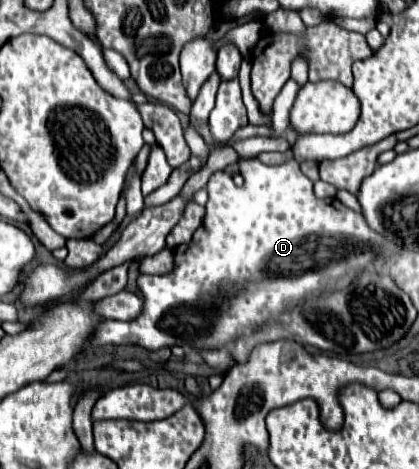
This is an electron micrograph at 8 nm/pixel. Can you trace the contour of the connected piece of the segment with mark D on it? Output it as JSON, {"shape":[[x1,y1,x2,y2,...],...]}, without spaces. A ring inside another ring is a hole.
{"shape":[[240,159,238,161,240,165,240,173,244,177,244,185,242,187,236,187,232,177,226,173,226,171,216,171,212,173,210,181,208,181,208,203,206,203,206,217,202,221,202,225,196,229,194,237,190,243,184,243,184,245,178,245,174,249,174,267,170,273,164,273,164,275,140,275,136,285,144,297,144,313,140,313,140,317,136,317,136,321,104,321,104,325,100,325,100,329,96,329,96,337,92,337,92,347,100,347,100,345,140,345,140,347,146,347,146,349,162,349,162,347,172,347,172,345,180,345,180,347,194,347,194,349,218,349,218,347,226,347,230,345,238,335,240,331,256,331,258,327,262,327,264,323,268,321,276,321,280,319,280,315,304,301,310,293,322,293,322,291,328,291,328,285,324,285,322,281,336,281,340,277,352,277,356,275,358,271,370,267,370,263,374,263,374,259,378,257,376,253,394,253,398,249,398,245,386,241,382,235,378,235,376,231,372,231,368,227,368,223,364,221,364,217,348,207,344,207,338,199,318,199,312,191,312,181,300,171,300,165,296,159,290,159,282,165,264,165,260,163,258,159]]}

